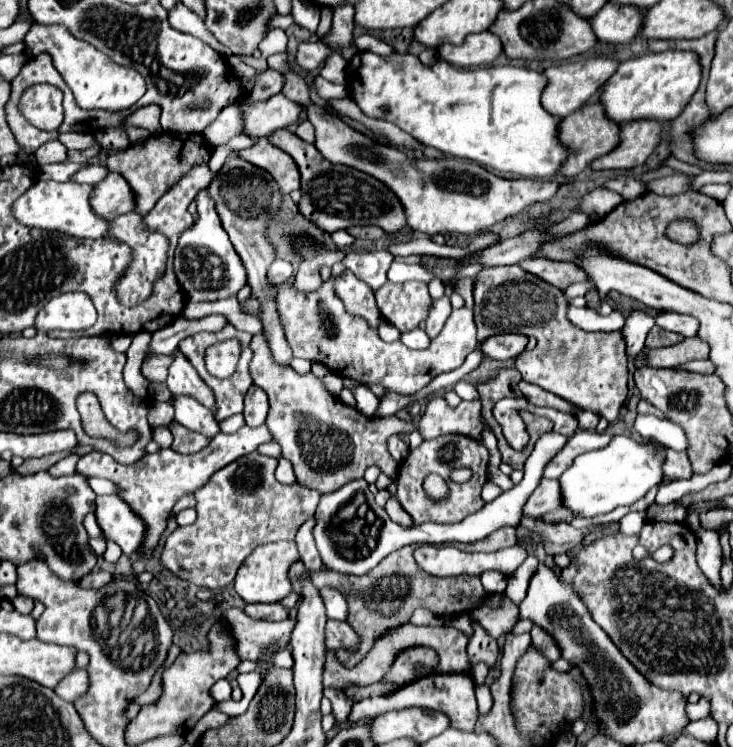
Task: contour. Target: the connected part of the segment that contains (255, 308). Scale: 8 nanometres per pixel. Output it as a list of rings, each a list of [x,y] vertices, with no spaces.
[[[250,294],[250,298],[246,298],[246,300],[240,304],[240,310],[242,310],[244,314],[250,314],[250,316],[260,318],[260,316],[258,316],[258,314],[260,314],[260,302],[254,298],[254,294]]]

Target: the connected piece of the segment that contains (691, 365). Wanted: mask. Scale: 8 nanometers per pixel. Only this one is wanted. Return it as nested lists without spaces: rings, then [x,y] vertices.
[[[694,360],[684,364],[678,364],[674,366],[674,370],[685,370],[703,374],[713,374],[714,364],[710,360]]]

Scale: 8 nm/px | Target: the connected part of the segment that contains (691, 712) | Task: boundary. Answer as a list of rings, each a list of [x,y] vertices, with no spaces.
[[[700,700],[696,704],[686,704],[686,716],[688,720],[700,720],[700,718],[706,718],[708,712],[706,712],[706,700]]]

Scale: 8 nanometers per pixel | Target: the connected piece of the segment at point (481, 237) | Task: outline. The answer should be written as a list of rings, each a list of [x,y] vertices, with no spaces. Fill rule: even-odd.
[[[482,232],[482,234],[478,234],[476,238],[472,238],[472,242],[470,242],[470,246],[466,248],[468,252],[476,252],[476,250],[480,250],[480,248],[490,248],[490,246],[494,246],[494,244],[498,244],[498,234],[494,234],[494,232]]]

